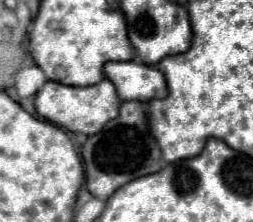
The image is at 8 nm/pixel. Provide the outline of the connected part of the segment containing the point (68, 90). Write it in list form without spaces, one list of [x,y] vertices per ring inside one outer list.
[[[103,79],[97,85],[89,87],[69,87],[57,81],[47,81],[39,95],[35,97],[35,107],[37,115],[61,129],[73,131],[73,133],[83,133],[83,135],[95,135],[105,127],[107,121],[115,119],[119,115],[119,97],[115,93],[115,87],[109,79]]]

